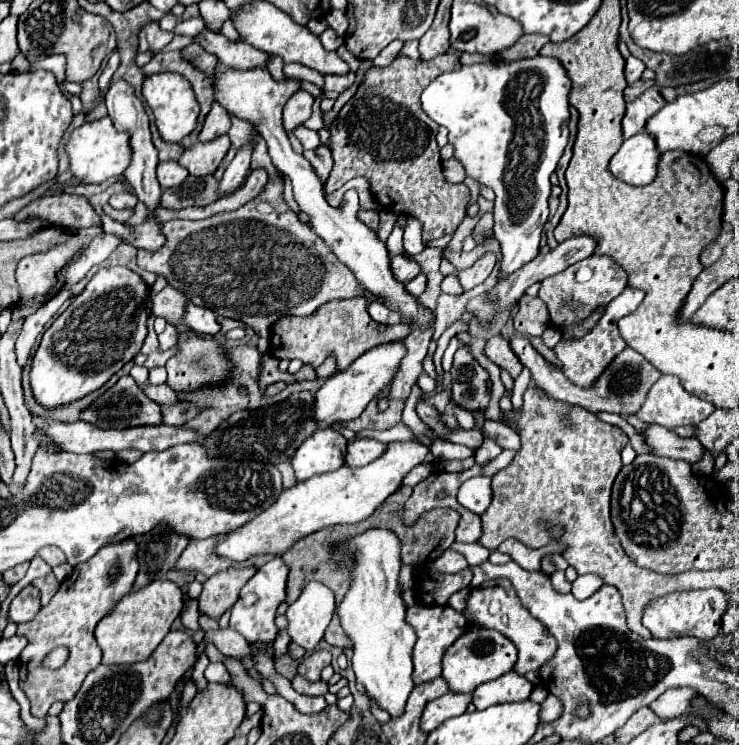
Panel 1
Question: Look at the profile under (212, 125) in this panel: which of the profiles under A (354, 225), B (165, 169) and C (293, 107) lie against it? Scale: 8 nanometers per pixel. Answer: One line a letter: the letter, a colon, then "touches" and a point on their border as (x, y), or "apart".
A: touches (223, 107)
B: apart
C: apart

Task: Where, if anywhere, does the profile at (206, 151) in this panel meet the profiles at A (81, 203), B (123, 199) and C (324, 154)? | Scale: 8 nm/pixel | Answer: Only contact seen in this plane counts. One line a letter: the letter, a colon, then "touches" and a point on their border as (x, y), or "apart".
A: apart
B: apart
C: apart

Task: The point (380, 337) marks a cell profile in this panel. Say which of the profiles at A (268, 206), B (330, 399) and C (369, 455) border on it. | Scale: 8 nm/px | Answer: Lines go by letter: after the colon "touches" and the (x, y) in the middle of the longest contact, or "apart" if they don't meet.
A: touches (312, 313)
B: touches (367, 352)
C: apart

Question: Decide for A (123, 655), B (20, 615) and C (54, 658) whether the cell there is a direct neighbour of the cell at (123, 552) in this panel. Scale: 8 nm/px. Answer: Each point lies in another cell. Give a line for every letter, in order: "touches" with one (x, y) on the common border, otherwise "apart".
A: touches (100, 620)
B: touches (31, 618)
C: touches (58, 665)

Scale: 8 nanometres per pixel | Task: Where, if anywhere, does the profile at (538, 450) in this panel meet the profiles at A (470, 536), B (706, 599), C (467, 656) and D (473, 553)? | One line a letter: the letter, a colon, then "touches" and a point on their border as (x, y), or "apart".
A: touches (480, 528)
B: touches (657, 598)
C: apart
D: touches (483, 546)

